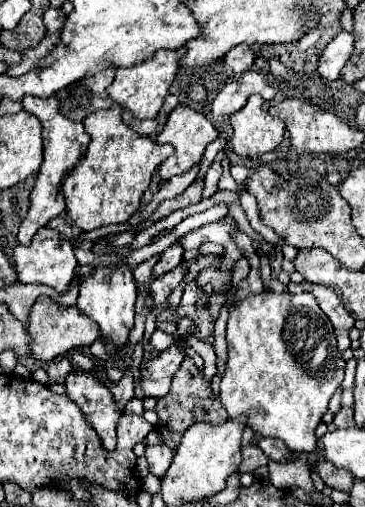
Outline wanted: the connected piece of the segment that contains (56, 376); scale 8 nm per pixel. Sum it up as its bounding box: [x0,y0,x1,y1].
[44,360,72,384]

